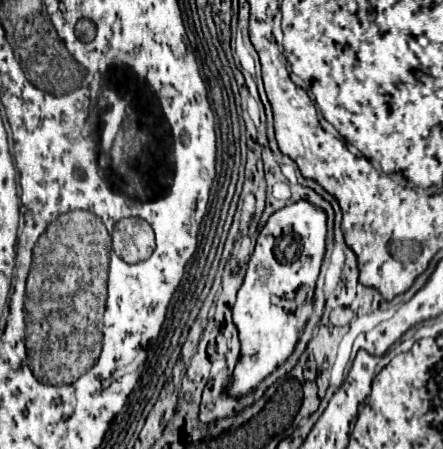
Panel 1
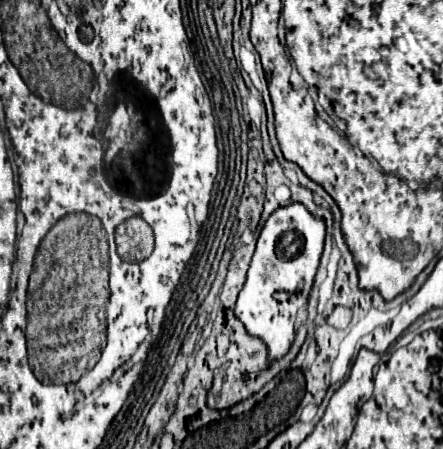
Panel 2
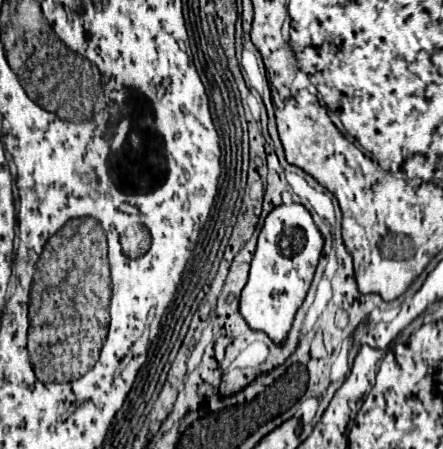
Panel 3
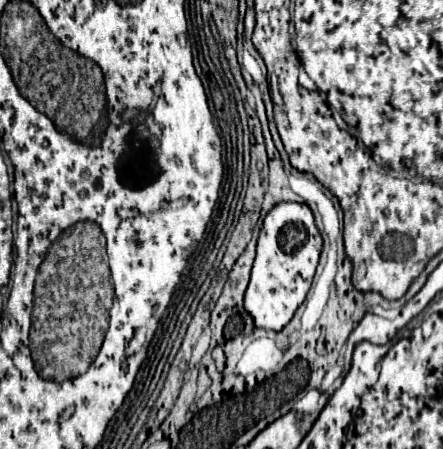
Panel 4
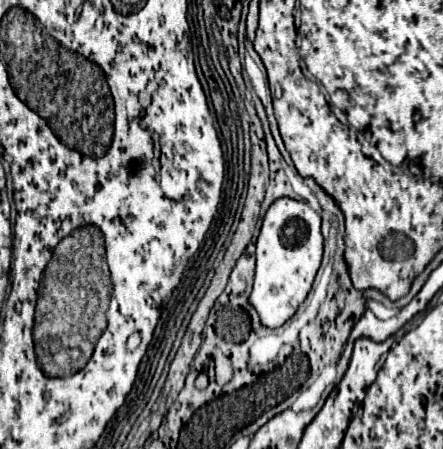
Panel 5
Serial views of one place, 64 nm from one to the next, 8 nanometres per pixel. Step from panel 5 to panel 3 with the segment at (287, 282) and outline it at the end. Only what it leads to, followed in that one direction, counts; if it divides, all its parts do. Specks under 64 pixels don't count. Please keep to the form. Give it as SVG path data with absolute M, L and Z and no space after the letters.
M282 204L274 208L264 220L264 228L258 236L254 260L250 266L250 276L240 294L240 314L252 330L268 334L276 346L286 342L296 310L302 306L310 288L322 246L322 232L302 204Z

